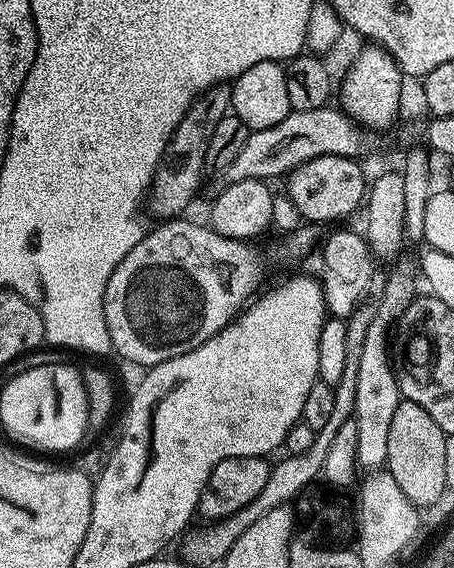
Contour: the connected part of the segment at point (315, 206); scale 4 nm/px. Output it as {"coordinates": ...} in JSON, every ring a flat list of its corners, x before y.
{"coordinates":[[319,155,319,157,304,162,296,169,287,174,288,197,292,200,292,205,298,212,304,216,303,220,308,223,317,223,316,221,338,221,340,223,343,217,348,217,356,208,359,210,366,201,366,177,360,170,361,162,351,157,342,155]]}

